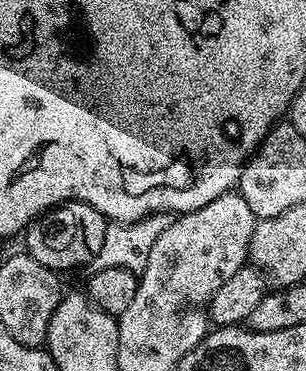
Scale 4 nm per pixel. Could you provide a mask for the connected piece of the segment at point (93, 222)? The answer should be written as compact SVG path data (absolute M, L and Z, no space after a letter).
M66 201L62 205L43 213L24 230L26 237L25 252L36 263L55 271L78 269L81 265L93 266L96 255L100 255L100 246L104 243L104 231L108 222L96 207L83 201Z

